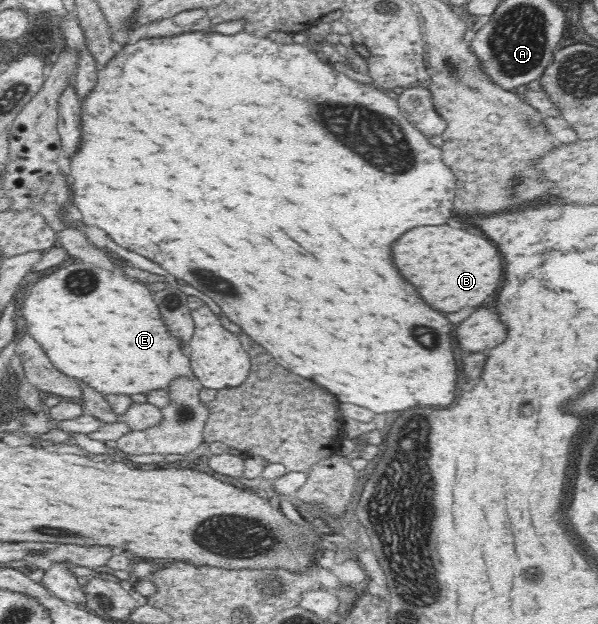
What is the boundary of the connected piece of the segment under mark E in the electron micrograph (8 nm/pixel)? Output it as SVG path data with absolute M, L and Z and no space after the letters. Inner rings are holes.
M67 259L28 285L23 300L22 316L29 326L27 328L29 334L43 346L43 350L47 352L57 370L77 380L83 380L85 384L93 386L103 394L127 394L127 396L147 394L149 390L167 388L167 384L179 376L187 376L196 381L196 376L191 370L191 360L181 352L179 340L173 338L163 326L161 314L157 310L157 304L153 302L149 288L120 269L110 271L99 268L93 263ZM81 265L85 272L93 274L95 282L93 286L83 288L83 296L77 296L71 288L73 288L73 276L81 272ZM97 300L103 300L103 308L93 308Z

